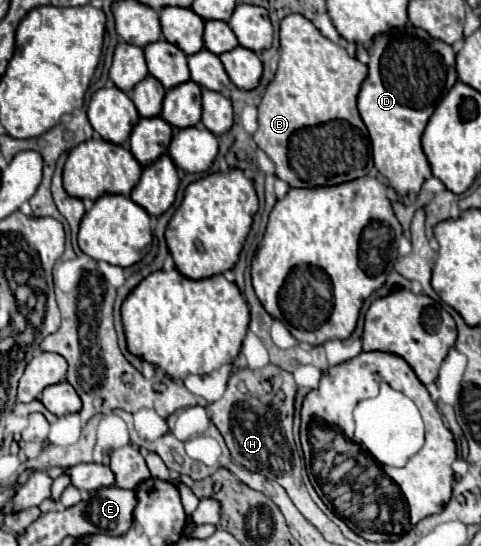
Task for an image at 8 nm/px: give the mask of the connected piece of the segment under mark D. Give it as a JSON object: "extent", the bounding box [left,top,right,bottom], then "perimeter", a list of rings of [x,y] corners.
{"extent":[357,25,457,195],"perimeter":[[[413,25],[403,29],[389,29],[387,33],[381,33],[373,37],[373,43],[369,47],[369,73],[365,81],[361,83],[361,91],[357,97],[359,113],[363,123],[367,125],[371,149],[373,149],[373,161],[379,173],[387,179],[387,183],[401,195],[407,195],[411,191],[419,191],[421,183],[431,177],[429,161],[421,149],[421,133],[433,115],[437,103],[447,95],[447,91],[457,81],[455,71],[455,53],[451,45],[431,37],[427,31],[417,29]]]}

